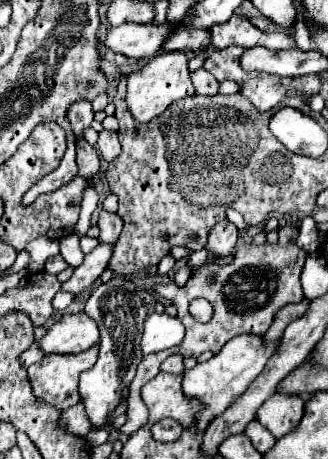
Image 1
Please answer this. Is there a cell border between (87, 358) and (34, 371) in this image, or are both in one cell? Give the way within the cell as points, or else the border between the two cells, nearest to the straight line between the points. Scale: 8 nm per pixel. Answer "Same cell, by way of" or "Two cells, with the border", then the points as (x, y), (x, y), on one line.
Same cell, by way of (51, 366)

